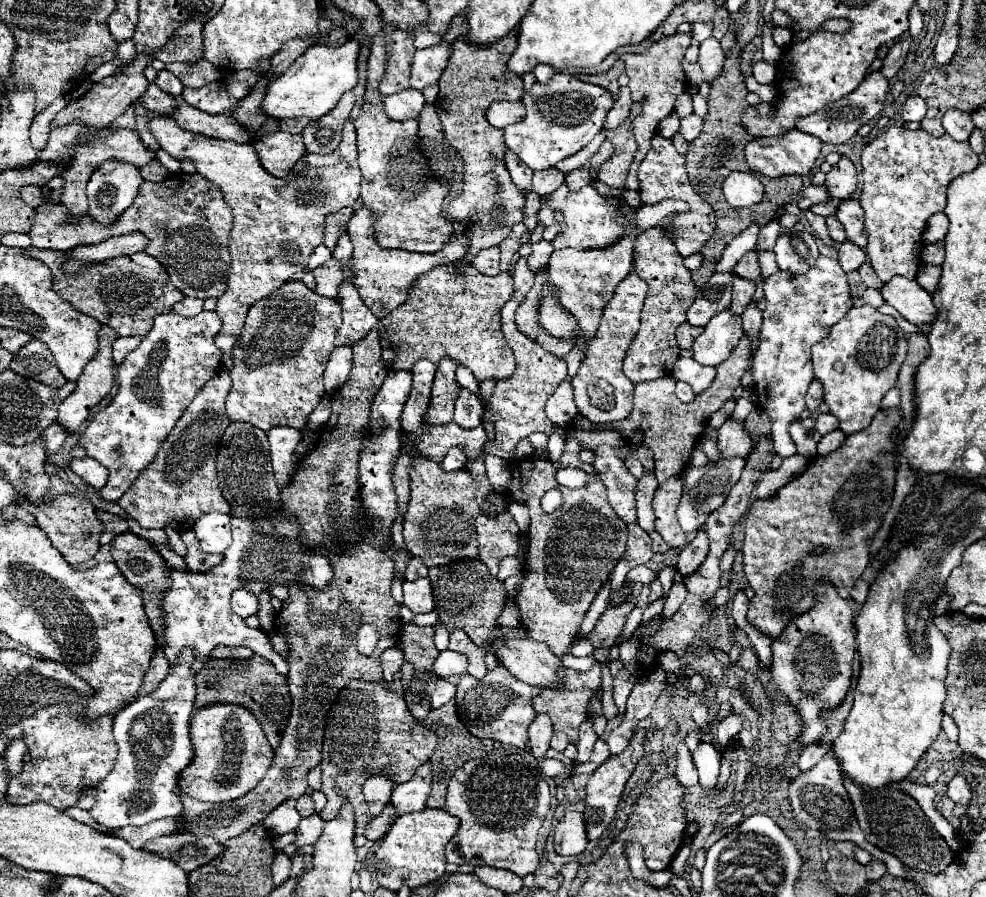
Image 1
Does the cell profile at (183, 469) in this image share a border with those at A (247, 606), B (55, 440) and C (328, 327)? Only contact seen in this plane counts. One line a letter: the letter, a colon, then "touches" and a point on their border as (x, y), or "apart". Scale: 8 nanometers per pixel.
A: apart
B: apart
C: touches (226, 396)

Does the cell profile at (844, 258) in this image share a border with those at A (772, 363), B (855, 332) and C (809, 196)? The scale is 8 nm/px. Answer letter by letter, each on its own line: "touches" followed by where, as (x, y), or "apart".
A: touches (840, 266)
B: apart
C: apart

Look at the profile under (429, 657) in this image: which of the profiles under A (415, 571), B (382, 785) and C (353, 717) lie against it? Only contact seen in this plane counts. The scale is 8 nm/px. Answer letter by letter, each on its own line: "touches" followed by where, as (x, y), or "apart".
A: apart
B: apart
C: touches (409, 709)

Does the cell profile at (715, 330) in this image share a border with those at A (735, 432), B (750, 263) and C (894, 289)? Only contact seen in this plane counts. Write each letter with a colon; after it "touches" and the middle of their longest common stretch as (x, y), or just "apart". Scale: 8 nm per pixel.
A: apart
B: apart
C: apart

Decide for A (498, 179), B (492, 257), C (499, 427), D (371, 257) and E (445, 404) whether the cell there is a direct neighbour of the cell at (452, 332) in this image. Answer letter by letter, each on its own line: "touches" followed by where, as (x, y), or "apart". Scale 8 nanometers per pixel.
A: touches (461, 268)
B: touches (484, 273)
C: touches (504, 336)
D: touches (412, 286)
E: touches (449, 358)

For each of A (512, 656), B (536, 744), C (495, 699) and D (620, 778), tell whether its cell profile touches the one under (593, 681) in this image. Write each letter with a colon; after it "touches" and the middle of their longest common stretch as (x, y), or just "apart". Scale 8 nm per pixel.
A: touches (557, 681)
B: touches (549, 718)
C: touches (532, 702)
D: apart

